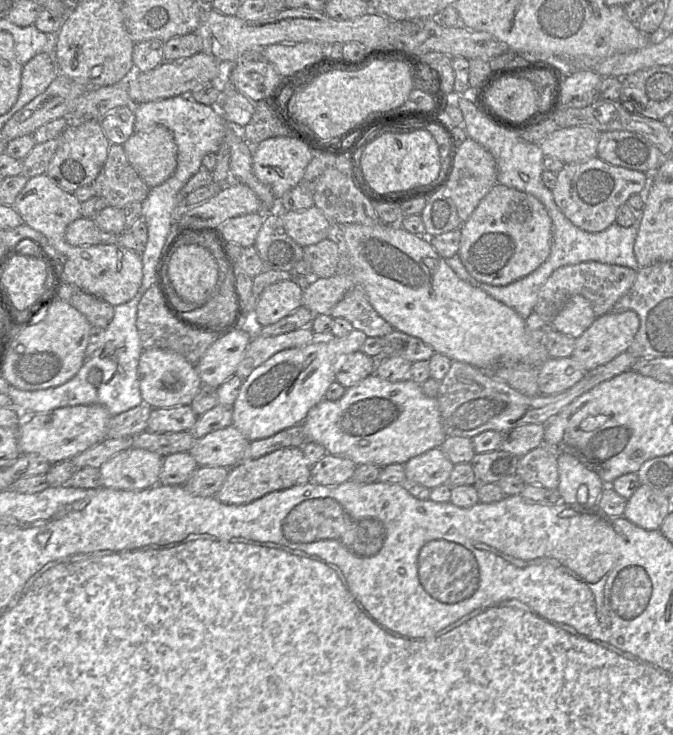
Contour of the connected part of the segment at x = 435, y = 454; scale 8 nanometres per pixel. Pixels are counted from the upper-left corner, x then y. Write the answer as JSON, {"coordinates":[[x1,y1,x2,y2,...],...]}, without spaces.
{"coordinates":[[436,447,411,458,404,467,405,482,415,482,431,490,448,482,454,464]]}

